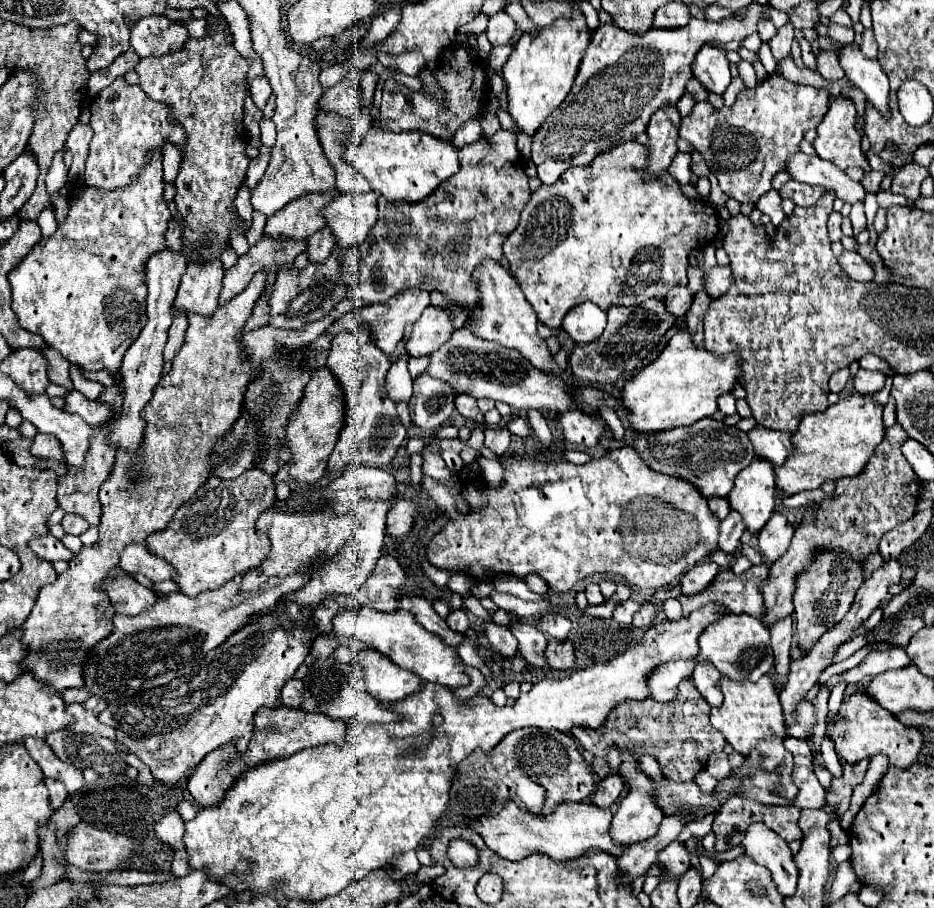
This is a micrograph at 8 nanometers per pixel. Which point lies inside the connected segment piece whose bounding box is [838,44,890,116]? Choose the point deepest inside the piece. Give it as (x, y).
(866, 74)

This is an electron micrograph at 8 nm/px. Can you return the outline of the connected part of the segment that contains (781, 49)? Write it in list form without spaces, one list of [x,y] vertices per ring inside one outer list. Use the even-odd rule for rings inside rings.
[[[790,24],[778,28],[778,34],[768,40],[768,46],[772,48],[772,54],[774,54],[774,58],[776,58],[778,62],[790,54],[790,44],[792,44],[792,40],[794,40],[794,28],[792,28]]]

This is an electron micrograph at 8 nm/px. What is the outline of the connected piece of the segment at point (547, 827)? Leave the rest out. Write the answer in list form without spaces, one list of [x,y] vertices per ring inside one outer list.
[[[508,802],[504,810],[490,814],[488,818],[464,818],[464,824],[478,832],[486,846],[506,860],[522,860],[532,852],[546,852],[556,862],[576,860],[586,854],[588,848],[598,848],[614,858],[618,858],[624,848],[616,846],[608,834],[608,826],[612,820],[610,810],[602,810],[590,802],[562,802],[554,808],[552,814],[534,814],[530,810],[518,808],[514,802]]]

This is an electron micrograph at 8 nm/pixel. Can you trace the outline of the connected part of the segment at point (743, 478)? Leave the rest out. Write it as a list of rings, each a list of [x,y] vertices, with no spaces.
[[[754,458],[754,462],[738,474],[734,488],[728,494],[730,508],[742,516],[742,522],[752,536],[758,536],[772,516],[776,500],[774,494],[776,484],[772,464],[762,458]]]

